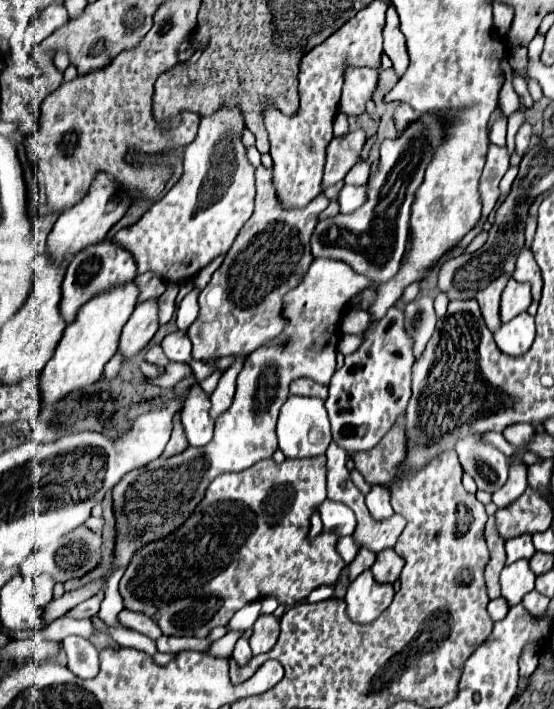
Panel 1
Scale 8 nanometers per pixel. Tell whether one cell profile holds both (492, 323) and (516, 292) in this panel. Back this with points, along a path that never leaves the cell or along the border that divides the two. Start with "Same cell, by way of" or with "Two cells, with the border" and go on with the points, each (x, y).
Two cells, with the border (502, 324), (499, 317), (500, 311), (498, 310), (498, 308), (500, 307), (501, 293), (503, 292), (505, 285), (507, 285), (511, 277)

